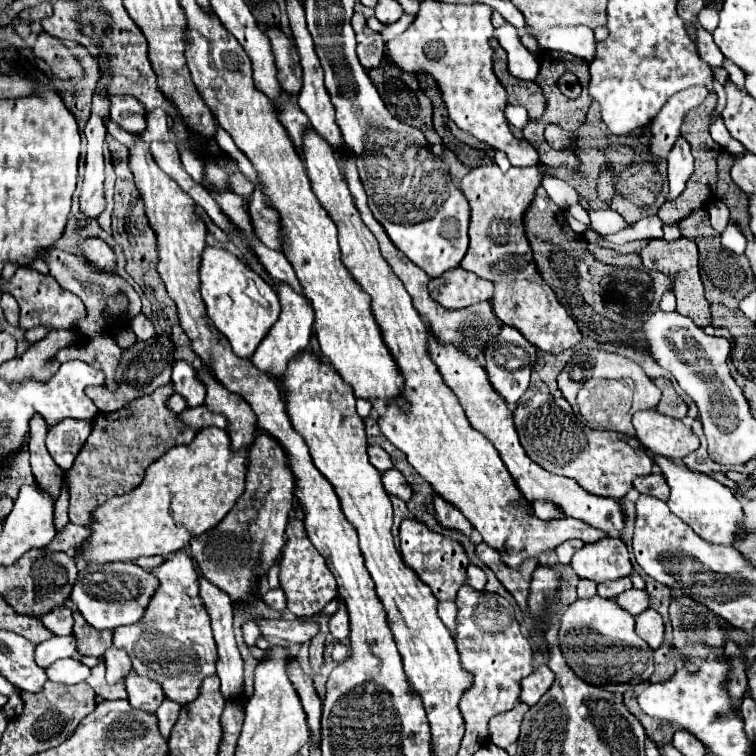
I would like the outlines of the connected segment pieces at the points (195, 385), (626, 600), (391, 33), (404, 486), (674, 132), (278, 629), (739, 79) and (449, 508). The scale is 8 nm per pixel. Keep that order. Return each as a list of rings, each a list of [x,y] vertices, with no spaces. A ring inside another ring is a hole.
[[[177,361],[173,365],[173,375],[171,375],[175,393],[183,395],[189,403],[189,407],[199,407],[205,401],[205,385],[199,381],[197,371],[193,365],[187,361]]]
[[[629,589],[629,591],[621,593],[621,595],[617,595],[615,597],[615,603],[621,609],[625,609],[627,613],[631,613],[631,615],[639,615],[639,613],[643,613],[649,607],[649,597],[647,597],[645,591]]]
[[[403,14],[397,22],[387,25],[380,32],[383,41],[385,43],[388,43],[389,41],[395,39],[409,27],[409,25],[414,21],[414,19],[415,16]]]
[[[389,469],[389,471],[381,473],[381,481],[383,481],[383,487],[385,487],[385,491],[389,495],[395,495],[395,497],[399,497],[403,501],[411,499],[411,487],[397,469]]]
[[[703,85],[683,89],[675,93],[663,109],[657,113],[657,117],[651,123],[651,139],[649,139],[649,151],[661,159],[667,159],[669,149],[673,149],[677,137],[679,137],[679,127],[683,123],[683,117],[687,111],[695,109],[697,105],[703,103],[707,97],[707,89]]]
[[[257,619],[257,623],[261,627],[263,637],[275,635],[275,637],[281,637],[281,639],[291,641],[291,643],[307,643],[319,631],[319,625],[317,623],[299,621],[299,619],[293,619],[293,621]]]
[[[725,61],[725,69],[727,69],[727,73],[729,73],[729,79],[731,79],[739,89],[745,89],[745,87],[743,87],[743,73],[741,73],[741,69],[739,69],[737,65],[729,63],[729,61]]]
[[[435,495],[435,501],[433,501],[433,507],[435,507],[435,517],[437,517],[437,523],[445,529],[453,529],[453,531],[459,531],[467,537],[471,537],[471,523],[463,517],[463,513],[459,513],[459,509],[455,509],[451,503],[443,501],[441,497]]]

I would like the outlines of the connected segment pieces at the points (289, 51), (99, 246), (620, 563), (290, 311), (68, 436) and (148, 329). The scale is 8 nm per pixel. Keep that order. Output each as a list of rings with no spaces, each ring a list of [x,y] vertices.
[[[279,27],[267,29],[265,33],[273,45],[273,55],[277,63],[277,79],[281,87],[287,93],[297,95],[301,91],[301,65],[299,65],[297,49]]]
[[[87,239],[83,249],[85,249],[85,259],[89,263],[93,263],[95,267],[99,267],[103,271],[115,269],[115,255],[101,239]]]
[[[605,537],[597,543],[583,545],[571,559],[571,567],[579,579],[599,583],[627,577],[633,567],[629,551],[619,537]]]
[[[277,283],[277,297],[281,303],[281,313],[279,319],[275,321],[275,325],[269,329],[269,333],[265,335],[265,339],[261,341],[261,345],[257,347],[257,351],[253,353],[251,361],[257,369],[273,375],[273,377],[281,377],[287,363],[303,349],[307,349],[311,333],[313,333],[313,307],[309,305],[309,301],[293,291],[289,285],[285,283]]]
[[[65,419],[59,425],[48,429],[47,451],[63,471],[71,469],[89,433],[91,433],[91,423],[77,419]]]
[[[139,313],[139,315],[131,321],[131,329],[135,331],[135,335],[137,335],[139,341],[145,341],[145,339],[149,339],[149,337],[155,335],[153,323],[151,323],[143,313]]]

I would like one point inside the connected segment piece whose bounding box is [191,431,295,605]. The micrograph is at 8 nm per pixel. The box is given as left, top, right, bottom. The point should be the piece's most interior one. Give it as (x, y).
(253, 532)

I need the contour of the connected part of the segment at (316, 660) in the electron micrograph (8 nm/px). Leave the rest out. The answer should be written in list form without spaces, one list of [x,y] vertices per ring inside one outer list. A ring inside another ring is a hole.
[[[323,635],[313,637],[309,647],[309,659],[311,659],[313,671],[319,671],[323,667],[323,651],[325,651],[325,637]]]

